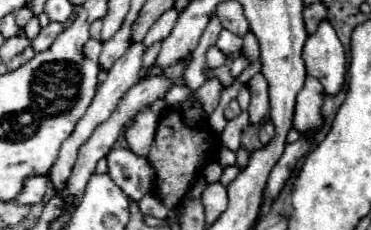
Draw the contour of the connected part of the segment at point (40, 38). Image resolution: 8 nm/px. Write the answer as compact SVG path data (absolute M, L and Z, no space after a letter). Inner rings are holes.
M48 23L38 35L36 35L36 39L32 39L30 41L30 45L32 45L32 49L36 51L36 53L40 53L40 51L44 51L44 49L48 49L50 45L52 45L52 41L56 39L56 35L60 33L64 29L64 25L62 23Z

